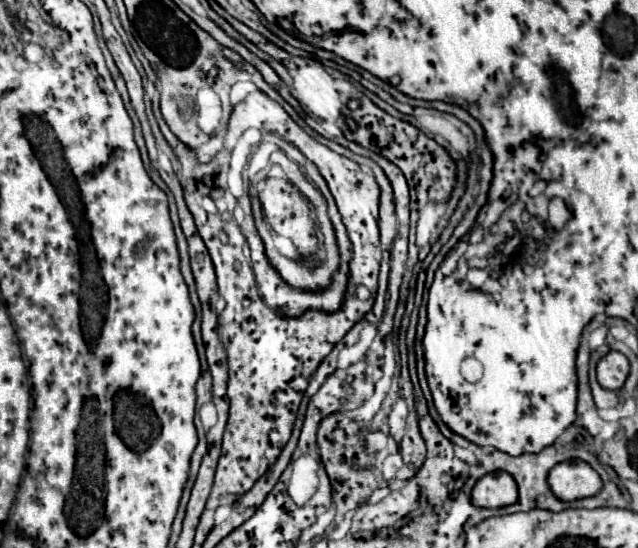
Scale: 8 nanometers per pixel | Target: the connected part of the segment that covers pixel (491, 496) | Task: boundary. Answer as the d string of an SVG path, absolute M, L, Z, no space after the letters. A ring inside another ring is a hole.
M494 472L482 476L474 490L472 490L472 502L480 508L502 508L510 506L518 500L518 486L514 478L506 472Z

